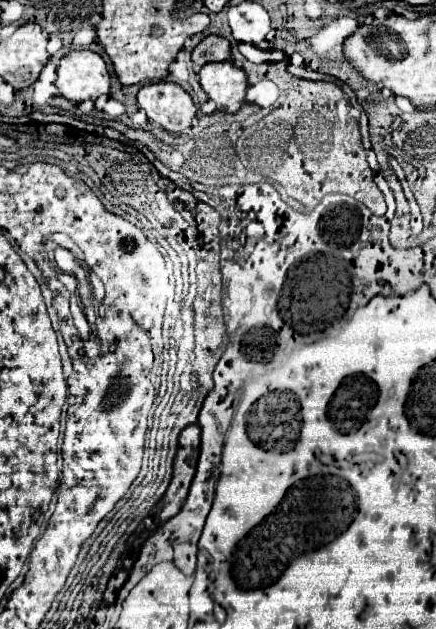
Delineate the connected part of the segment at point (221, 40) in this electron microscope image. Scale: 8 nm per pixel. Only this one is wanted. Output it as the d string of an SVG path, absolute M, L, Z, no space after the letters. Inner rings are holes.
M207 35L191 53L193 63L197 63L199 67L203 67L205 63L211 61L227 61L231 59L231 49L229 49L229 41L225 37L219 35Z

